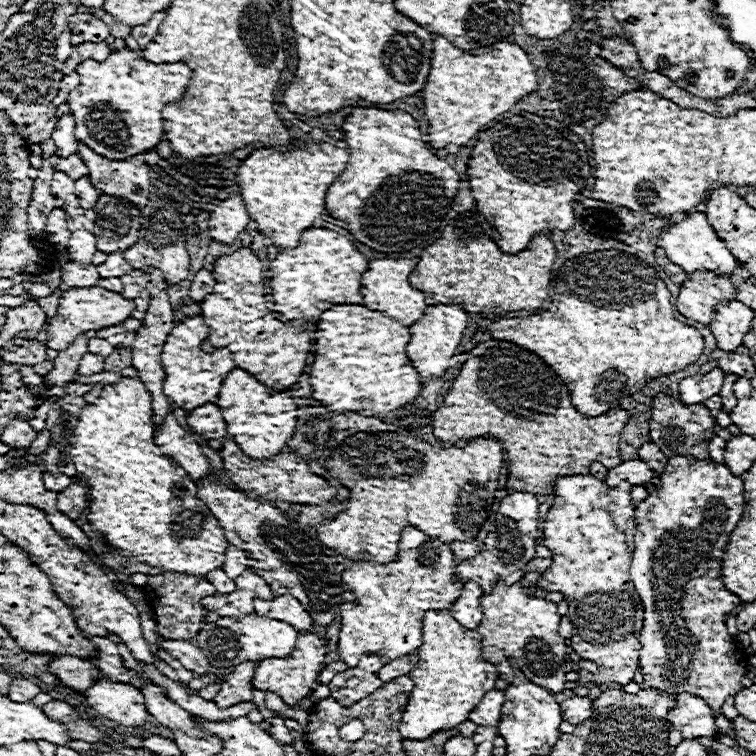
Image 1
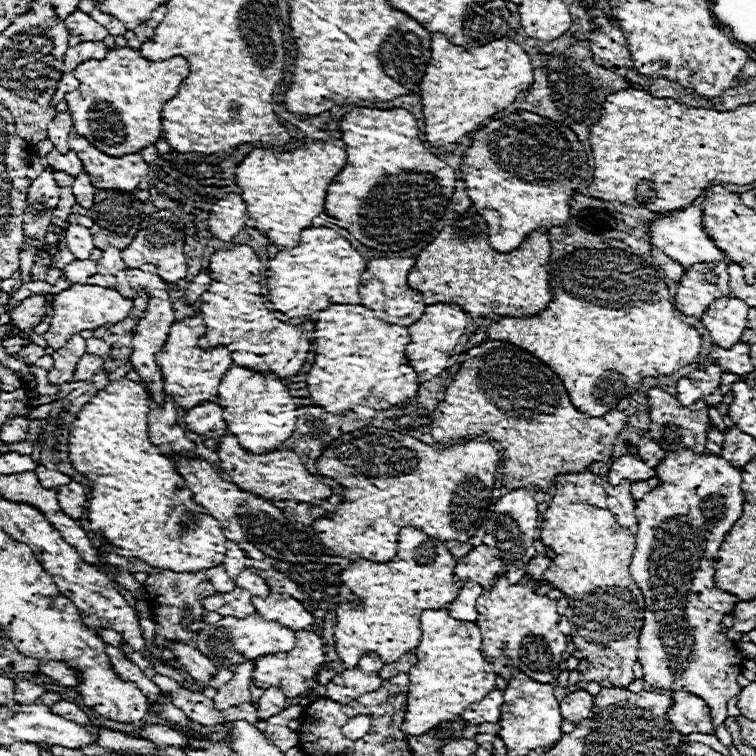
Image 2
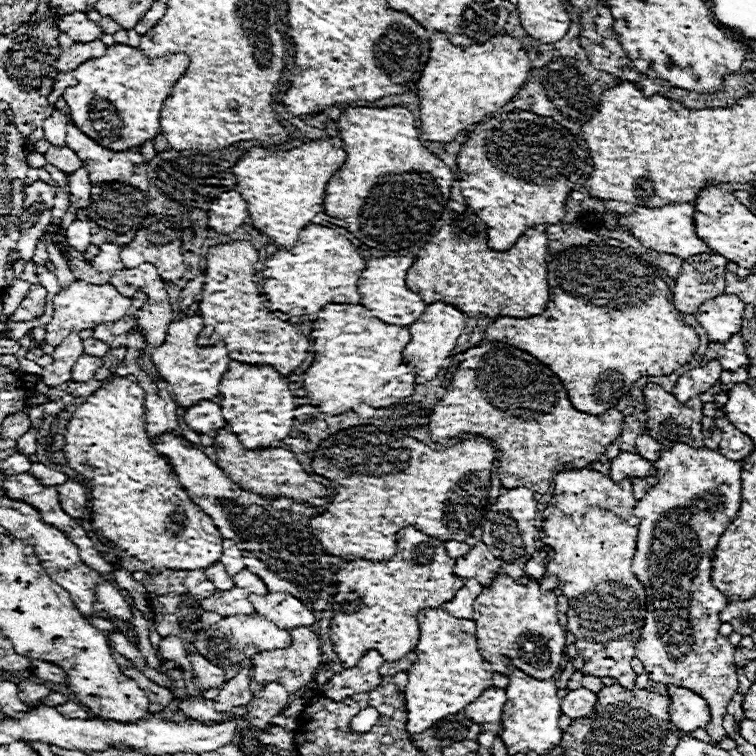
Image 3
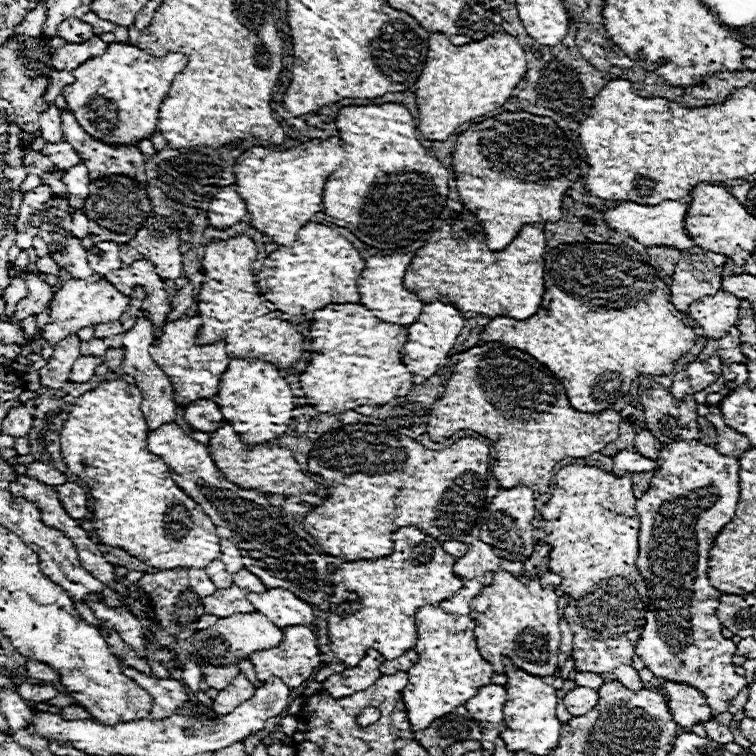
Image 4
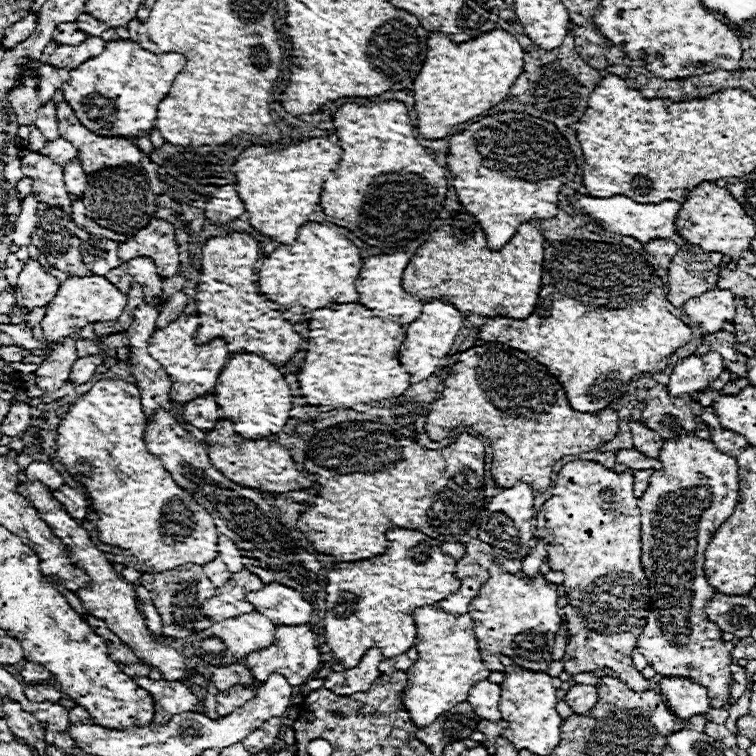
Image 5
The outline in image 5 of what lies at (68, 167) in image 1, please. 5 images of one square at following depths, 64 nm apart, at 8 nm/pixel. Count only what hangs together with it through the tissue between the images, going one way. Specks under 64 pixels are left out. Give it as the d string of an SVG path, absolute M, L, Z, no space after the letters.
M64 138L46 142L46 146L40 152L44 152L44 156L50 156L52 160L56 160L56 164L60 164L60 166L64 166L68 160L76 158L76 148Z

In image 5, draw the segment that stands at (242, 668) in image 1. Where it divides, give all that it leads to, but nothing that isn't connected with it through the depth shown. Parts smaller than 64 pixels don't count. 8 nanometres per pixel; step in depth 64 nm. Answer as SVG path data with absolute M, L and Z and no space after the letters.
M234 686L230 690L224 690L216 696L216 712L220 716L228 716L232 714L236 708L240 708L242 704L246 704L248 700L252 700L256 696L254 690L242 688L242 686Z

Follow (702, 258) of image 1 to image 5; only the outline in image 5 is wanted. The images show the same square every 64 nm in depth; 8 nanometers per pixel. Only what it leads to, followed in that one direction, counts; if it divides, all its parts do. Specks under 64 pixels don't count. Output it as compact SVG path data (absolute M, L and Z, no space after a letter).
M572 194L572 196L568 196L568 200L576 208L580 208L582 212L588 212L590 216L594 216L596 224L600 224L608 232L616 232L616 234L622 234L622 236L632 236L632 238L636 238L642 244L652 240L652 238L674 240L678 246L684 244L684 240L678 236L678 232L674 228L674 220L676 220L676 214L680 210L680 202L662 200L658 204L640 204L640 202L634 202L628 196L592 198L592 196L582 196L582 194Z

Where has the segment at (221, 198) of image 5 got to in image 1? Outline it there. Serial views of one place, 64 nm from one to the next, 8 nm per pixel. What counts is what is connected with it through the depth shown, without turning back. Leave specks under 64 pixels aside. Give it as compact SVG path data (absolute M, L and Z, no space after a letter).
M238 194L222 200L210 212L210 236L222 244L232 244L236 236L246 228L250 216Z

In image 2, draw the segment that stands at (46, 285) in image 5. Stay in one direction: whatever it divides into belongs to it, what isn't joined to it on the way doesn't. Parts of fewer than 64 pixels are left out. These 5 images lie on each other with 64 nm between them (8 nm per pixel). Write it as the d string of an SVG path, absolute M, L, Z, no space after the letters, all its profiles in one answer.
M34 294L26 298L16 310L10 312L10 322L16 324L24 334L30 334L30 330L38 326L44 318L46 318L46 310L44 310L42 294Z

